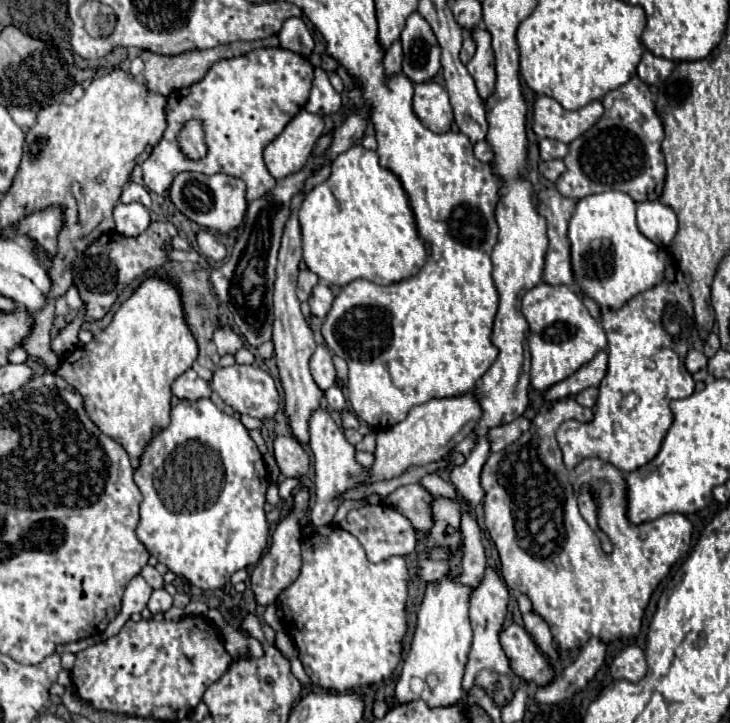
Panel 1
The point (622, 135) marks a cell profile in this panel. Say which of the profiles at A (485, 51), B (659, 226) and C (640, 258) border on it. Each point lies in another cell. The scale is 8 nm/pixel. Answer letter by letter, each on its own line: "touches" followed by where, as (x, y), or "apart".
A: apart
B: touches (647, 200)
C: touches (609, 190)

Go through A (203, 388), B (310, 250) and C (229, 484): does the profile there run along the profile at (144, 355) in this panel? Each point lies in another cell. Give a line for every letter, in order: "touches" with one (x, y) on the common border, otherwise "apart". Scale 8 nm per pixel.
A: touches (176, 378)
B: apart
C: touches (156, 434)

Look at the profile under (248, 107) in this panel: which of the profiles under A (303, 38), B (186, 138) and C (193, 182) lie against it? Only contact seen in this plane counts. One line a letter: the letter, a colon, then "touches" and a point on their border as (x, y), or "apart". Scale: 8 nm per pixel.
A: touches (294, 52)
B: touches (203, 140)
C: touches (210, 174)

